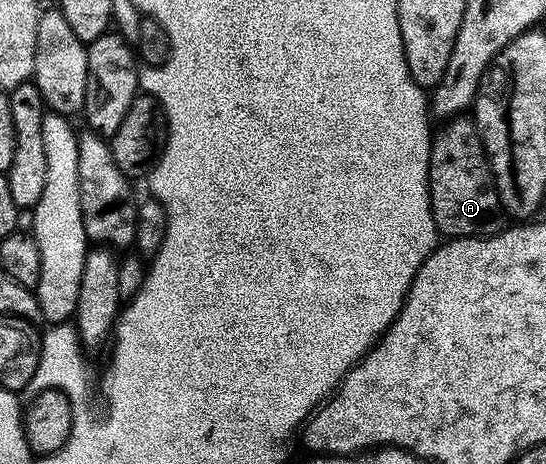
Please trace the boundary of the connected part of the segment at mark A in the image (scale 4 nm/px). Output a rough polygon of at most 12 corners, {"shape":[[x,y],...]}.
{"shape":[[456,116],[431,143],[436,227],[494,236],[505,211],[479,130]]}

